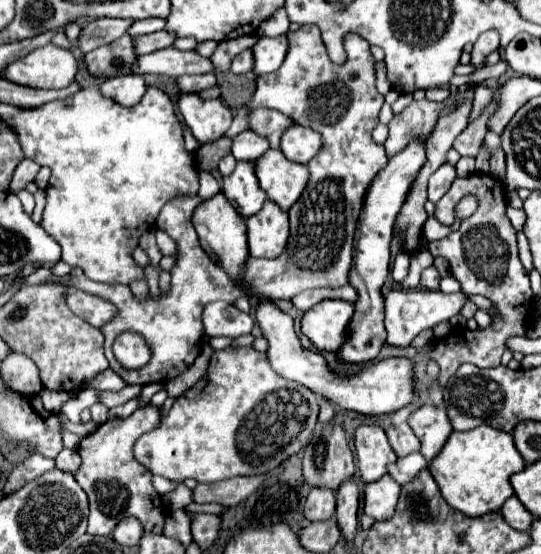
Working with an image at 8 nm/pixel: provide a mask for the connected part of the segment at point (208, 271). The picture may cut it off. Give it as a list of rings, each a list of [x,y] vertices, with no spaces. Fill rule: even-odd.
[[[200,196],[174,198],[162,208],[162,216],[158,216],[158,220],[156,220],[158,230],[166,232],[178,244],[178,260],[172,268],[172,288],[168,294],[162,294],[160,300],[148,298],[146,302],[138,302],[128,286],[108,286],[108,284],[92,282],[78,268],[74,268],[70,272],[70,284],[74,288],[80,288],[82,292],[92,292],[94,296],[100,296],[100,298],[112,302],[114,306],[118,306],[120,316],[116,320],[112,320],[110,324],[106,324],[102,328],[102,334],[106,336],[104,348],[106,348],[106,358],[110,362],[110,368],[116,374],[120,374],[128,384],[144,386],[150,382],[166,382],[166,380],[172,380],[178,374],[182,374],[188,366],[192,366],[192,362],[196,360],[196,356],[200,354],[200,348],[202,348],[202,342],[200,342],[202,334],[204,334],[202,308],[208,302],[216,302],[216,300],[234,302],[240,294],[236,284],[232,284],[232,280],[226,276],[226,272],[216,262],[210,260],[210,256],[202,250],[202,246],[198,242],[191,216],[194,208],[200,206],[200,202],[202,202]],[[120,332],[138,332],[146,340],[146,344],[152,350],[152,358],[144,368],[128,370],[114,358],[110,348]]]

